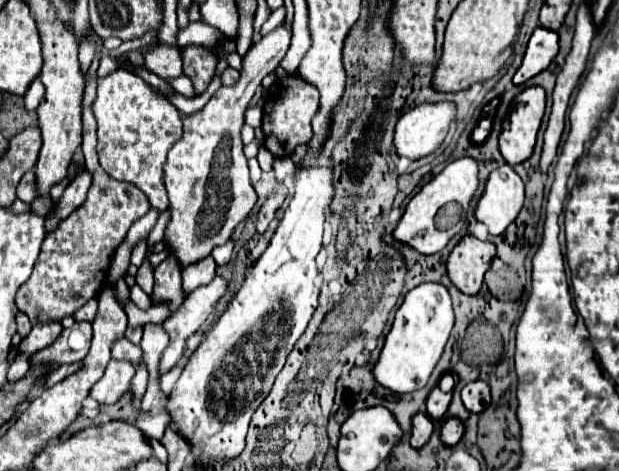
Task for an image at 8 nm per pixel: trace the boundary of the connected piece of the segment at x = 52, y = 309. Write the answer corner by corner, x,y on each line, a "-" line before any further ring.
92,106
84,108
82,122
84,122
82,150
86,158
86,170
92,174
92,184
86,202
78,210
74,210
58,226
58,230
44,238
38,262
34,264
34,272
16,294
18,310
28,314
32,324
60,322
64,316
72,316
90,298
98,296
104,280
108,278
110,258
114,250
126,236
132,222
136,222
150,210
150,202
146,202
146,196
138,188
126,182
112,180
100,168
96,156
96,122

